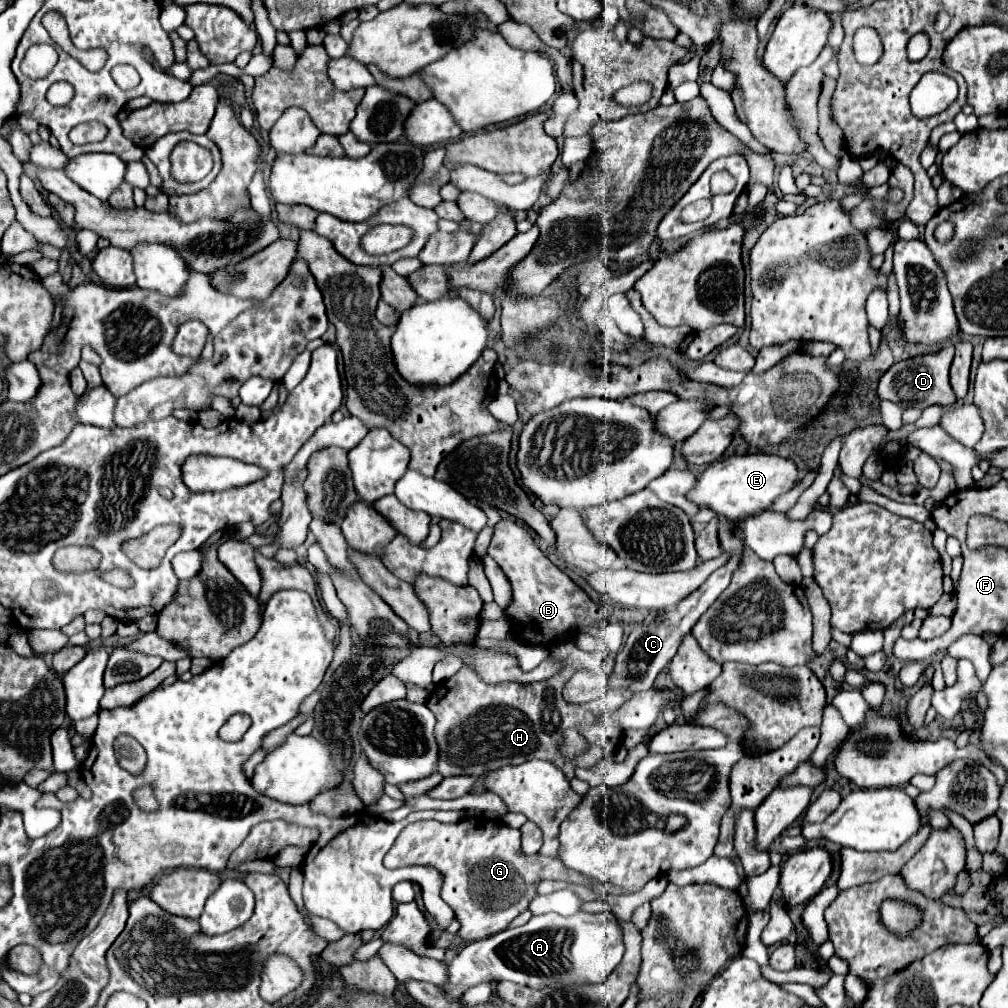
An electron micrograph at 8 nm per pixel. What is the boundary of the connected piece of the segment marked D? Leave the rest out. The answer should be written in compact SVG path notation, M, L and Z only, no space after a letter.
M953 344L941 348L939 352L931 354L921 354L909 360L901 360L893 364L877 384L877 396L883 400L891 400L899 404L901 408L907 406L921 406L927 408L929 404L939 404L939 406L951 406L955 404L955 394L951 392L949 386L949 366L953 360Z

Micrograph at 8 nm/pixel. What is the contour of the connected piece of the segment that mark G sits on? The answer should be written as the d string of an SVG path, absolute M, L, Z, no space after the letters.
M467 816L455 824L443 824L443 822L415 822L409 824L397 838L391 852L385 856L385 867L397 868L421 864L421 866L433 866L443 874L443 888L441 898L453 908L455 918L461 922L461 930L457 936L463 942L477 942L483 938L489 938L497 932L503 932L513 918L517 918L523 910L529 908L531 900L537 894L537 884L541 880L563 880L569 884L581 884L591 890L599 890L605 896L623 896L629 894L625 888L603 884L595 878L589 878L581 872L565 868L561 860L547 860L543 856L527 856L521 852L521 832L503 824L501 820L489 820L485 816Z

